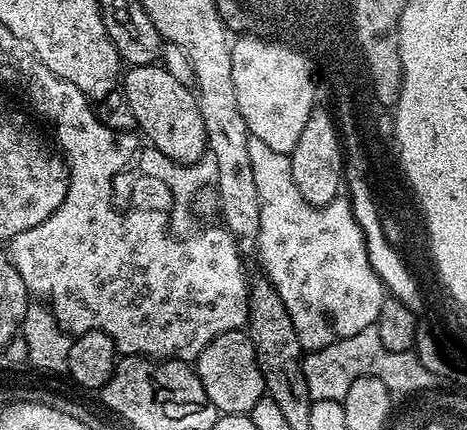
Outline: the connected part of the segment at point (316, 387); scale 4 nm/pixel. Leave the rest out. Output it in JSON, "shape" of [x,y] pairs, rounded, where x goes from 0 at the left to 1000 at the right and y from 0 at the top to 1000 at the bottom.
{"shape":[[[805,753],[771,767],[754,784],[713,795],[683,816],[660,819],[647,837],[657,905],[675,930],[726,930],[737,935],[752,893],[773,874],[807,874],[839,916],[889,914],[934,895],[938,870],[910,853],[884,816],[846,821],[818,798]]]}

